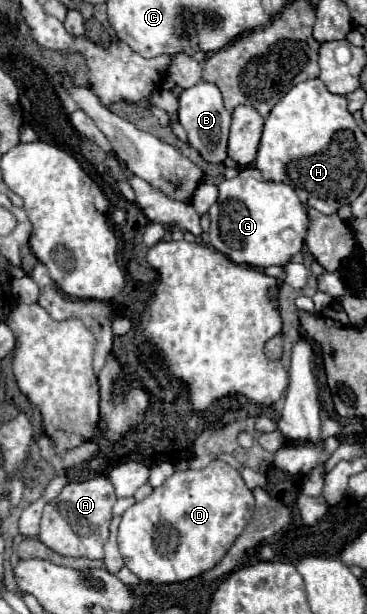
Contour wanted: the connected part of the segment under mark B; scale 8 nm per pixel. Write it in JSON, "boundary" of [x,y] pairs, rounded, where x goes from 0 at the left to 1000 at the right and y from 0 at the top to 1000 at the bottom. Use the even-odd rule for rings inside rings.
{"boundary":[[[556,130],[540,134],[529,143],[496,147],[490,153],[490,202],[512,218],[512,235],[550,254],[556,264],[572,267],[610,267],[621,257],[621,215],[627,215],[627,182],[605,169],[605,156],[583,137],[561,137]]]}

